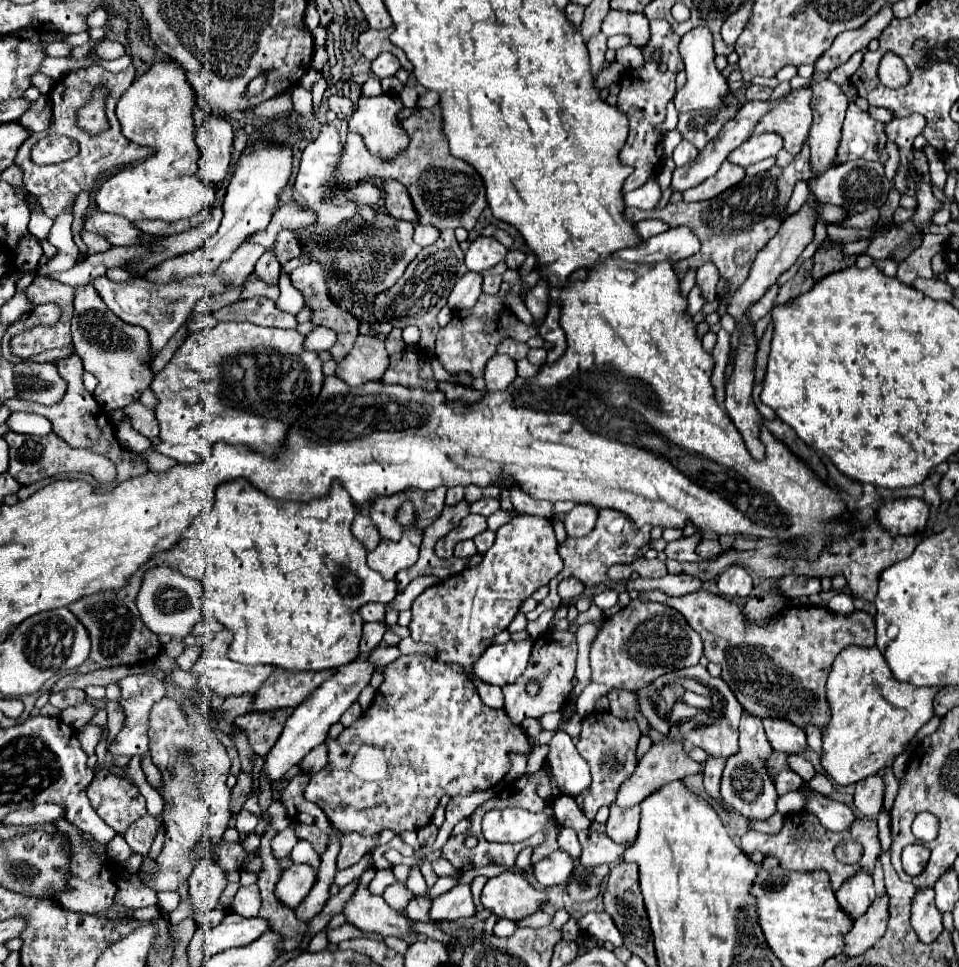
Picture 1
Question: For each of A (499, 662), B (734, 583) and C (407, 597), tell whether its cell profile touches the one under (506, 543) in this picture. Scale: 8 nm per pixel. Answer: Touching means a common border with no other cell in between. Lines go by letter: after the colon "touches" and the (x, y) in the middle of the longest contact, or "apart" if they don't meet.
A: touches (478, 658)
B: apart
C: touches (422, 592)

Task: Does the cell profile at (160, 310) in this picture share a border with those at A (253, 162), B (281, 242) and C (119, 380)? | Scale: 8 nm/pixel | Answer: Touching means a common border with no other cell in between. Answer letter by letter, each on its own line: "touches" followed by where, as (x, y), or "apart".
A: touches (177, 279)
B: apart
C: touches (122, 318)

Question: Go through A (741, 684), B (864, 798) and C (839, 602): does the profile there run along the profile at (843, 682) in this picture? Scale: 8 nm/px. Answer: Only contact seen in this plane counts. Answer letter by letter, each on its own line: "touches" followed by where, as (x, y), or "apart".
A: touches (828, 674)
B: touches (865, 778)
C: apart

